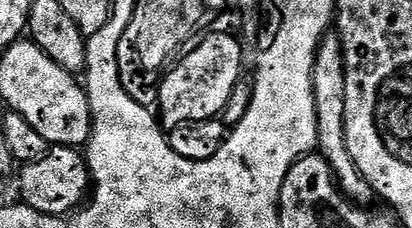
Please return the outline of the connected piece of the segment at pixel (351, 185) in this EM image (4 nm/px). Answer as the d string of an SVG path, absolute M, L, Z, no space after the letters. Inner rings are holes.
M326 35L316 48L314 71L312 72L312 90L316 104L316 126L318 127L319 156L330 163L336 183L340 192L350 201L356 202L361 207L368 207L374 201L374 194L370 183L358 171L350 151L346 147L346 71L344 70L344 48L339 36Z

